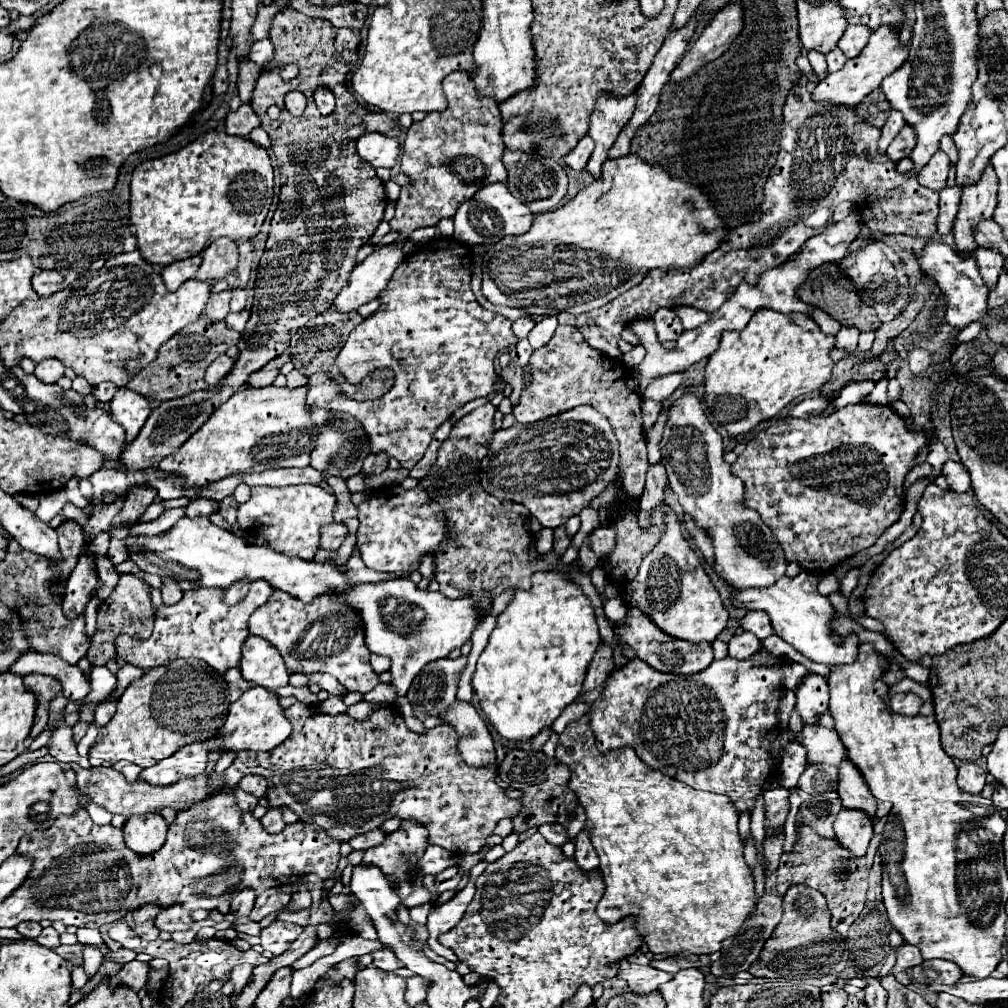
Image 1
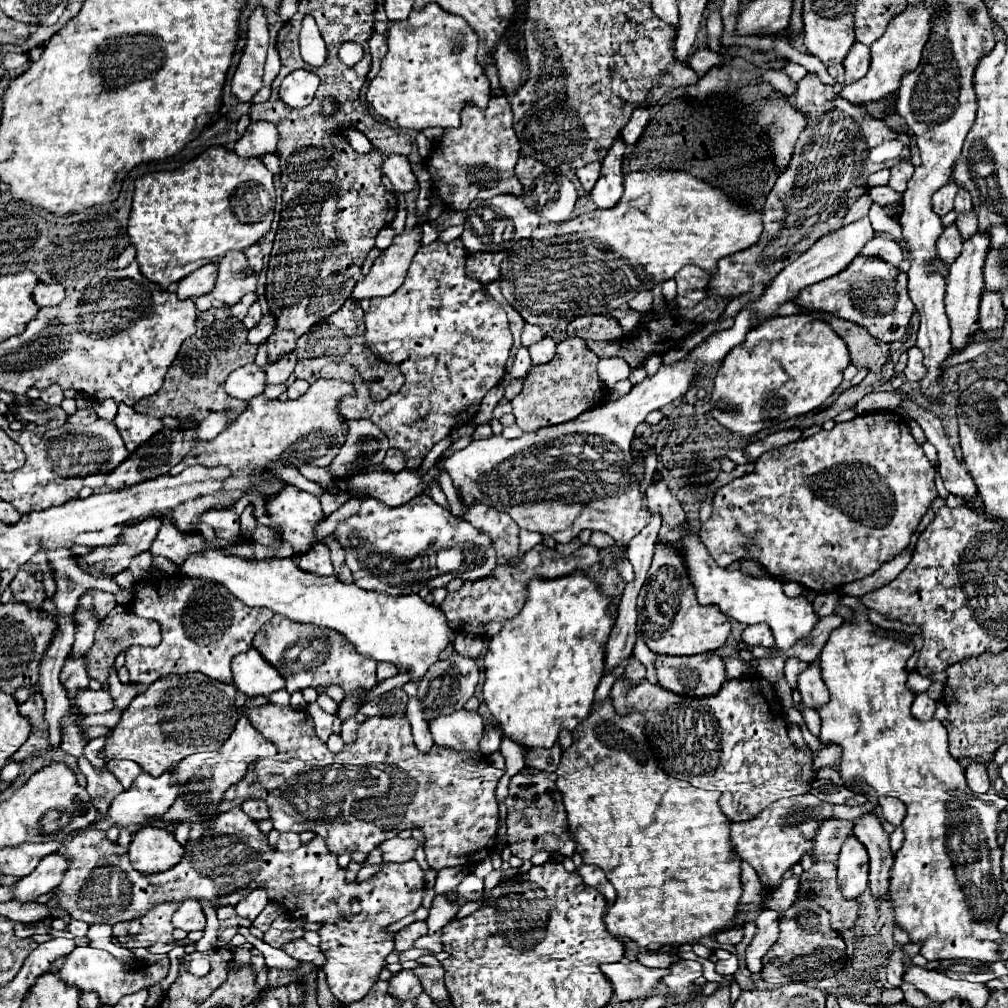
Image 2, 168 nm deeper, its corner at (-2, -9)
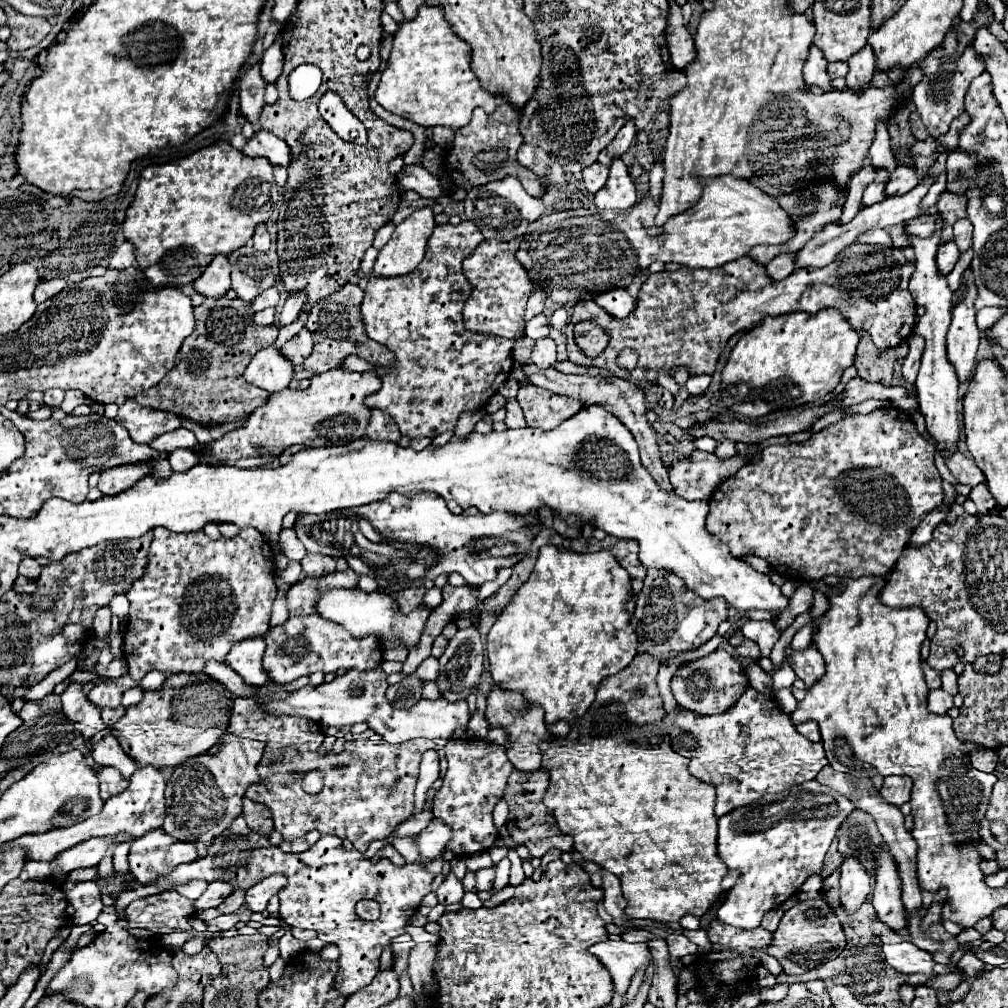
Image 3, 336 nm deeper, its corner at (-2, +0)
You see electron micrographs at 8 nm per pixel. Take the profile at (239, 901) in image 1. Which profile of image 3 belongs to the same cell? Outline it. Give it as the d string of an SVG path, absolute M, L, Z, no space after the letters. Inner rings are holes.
M270 875L270 877L258 881L254 887L250 887L246 891L244 903L248 905L250 911L264 911L268 901L270 901L270 897L276 895L284 885L286 885L284 875Z

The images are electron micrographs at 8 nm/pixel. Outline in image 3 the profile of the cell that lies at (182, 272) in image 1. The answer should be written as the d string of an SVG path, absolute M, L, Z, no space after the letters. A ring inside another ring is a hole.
M216 255L206 271L192 281L192 287L204 297L222 297L230 289L230 263L226 255Z

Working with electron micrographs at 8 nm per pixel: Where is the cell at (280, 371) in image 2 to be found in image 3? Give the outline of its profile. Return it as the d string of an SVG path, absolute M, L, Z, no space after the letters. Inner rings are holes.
M304 327L298 335L294 335L280 351L286 355L286 359L290 359L290 363L294 365L302 365L304 359L312 353L312 333Z

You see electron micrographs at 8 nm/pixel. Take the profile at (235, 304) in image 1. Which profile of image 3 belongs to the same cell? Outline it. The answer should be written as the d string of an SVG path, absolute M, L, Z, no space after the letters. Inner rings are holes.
M272 307L258 311L254 315L254 323L258 323L258 325L272 325L272 323L276 323L276 311Z

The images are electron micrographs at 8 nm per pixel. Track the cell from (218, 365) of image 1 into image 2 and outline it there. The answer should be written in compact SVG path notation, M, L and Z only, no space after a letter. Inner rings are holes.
M246 364L226 380L226 392L240 400L250 400L266 390L266 372L256 364Z

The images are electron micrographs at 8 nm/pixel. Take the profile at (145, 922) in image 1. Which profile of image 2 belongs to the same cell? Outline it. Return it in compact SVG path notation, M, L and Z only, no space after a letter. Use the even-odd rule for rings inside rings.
M176 902L158 904L138 920L126 920L122 924L116 924L114 936L120 940L132 936L132 938L136 938L136 940L132 940L132 944L138 942L140 946L152 946L156 942L170 942L170 940L174 940L172 914L176 910L178 910Z

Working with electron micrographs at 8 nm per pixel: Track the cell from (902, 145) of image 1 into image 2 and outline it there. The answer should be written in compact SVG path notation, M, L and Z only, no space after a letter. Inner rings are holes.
M896 164L890 170L890 182L888 182L888 186L892 190L896 190L896 192L902 194L906 190L906 182L910 180L912 172L914 172L914 166L912 164Z

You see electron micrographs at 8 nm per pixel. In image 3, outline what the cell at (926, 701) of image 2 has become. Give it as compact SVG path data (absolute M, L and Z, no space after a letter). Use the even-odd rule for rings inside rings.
M934 689L928 693L928 711L944 715L952 705L952 695L948 695L944 689Z

